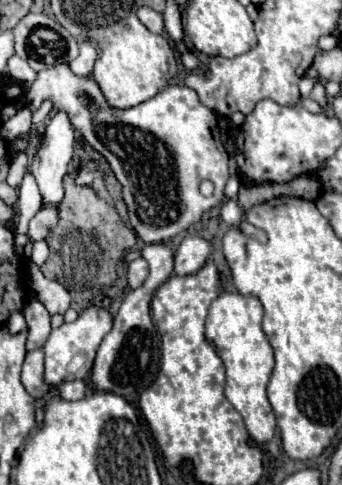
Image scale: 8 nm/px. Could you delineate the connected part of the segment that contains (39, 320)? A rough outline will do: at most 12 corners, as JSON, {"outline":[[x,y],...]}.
{"outline":[[36,298],[24,308],[26,350],[44,346],[50,314]]}

